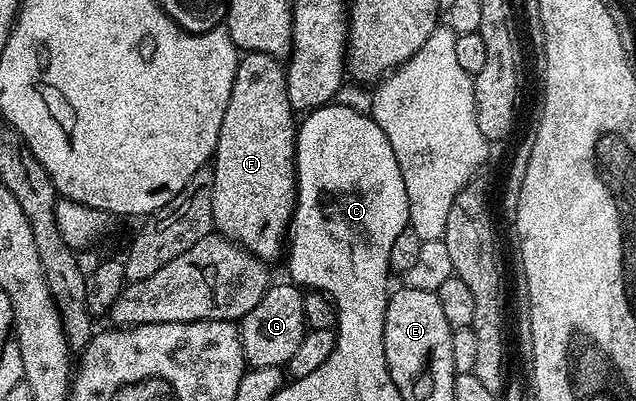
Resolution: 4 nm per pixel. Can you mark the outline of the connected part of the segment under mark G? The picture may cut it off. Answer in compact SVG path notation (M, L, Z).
M283 281L269 286L267 293L239 320L240 340L244 350L244 362L249 368L278 367L283 368L294 357L298 345L302 345L302 337L306 330L302 301L305 292L295 282Z

